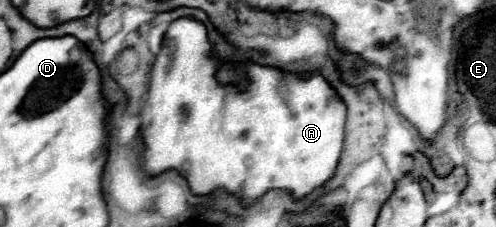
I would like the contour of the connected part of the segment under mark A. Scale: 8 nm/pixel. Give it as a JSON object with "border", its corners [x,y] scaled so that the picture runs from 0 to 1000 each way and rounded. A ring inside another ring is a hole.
{"border":[[[369,70],[341,106],[325,229],[313,247],[300,326],[300,432],[284,511],[284,581],[292,617],[292,749],[313,775],[341,740],[361,749],[393,855],[421,855],[433,828],[454,828],[494,890],[510,890],[546,828],[583,837],[595,872],[611,872],[627,837],[651,819],[679,740],[692,652],[692,555],[700,467],[667,388],[659,344],[631,308],[619,335],[575,317],[550,291],[494,273],[502,335],[494,396],[450,379],[433,326],[450,264],[429,238],[429,194],[417,159],[417,115],[393,79]]]}

